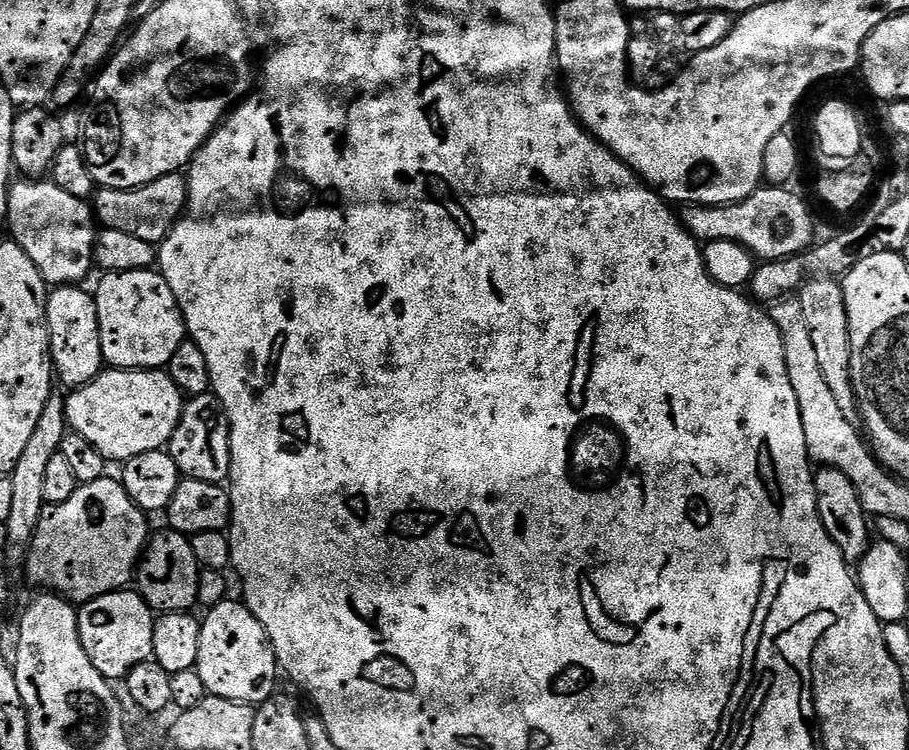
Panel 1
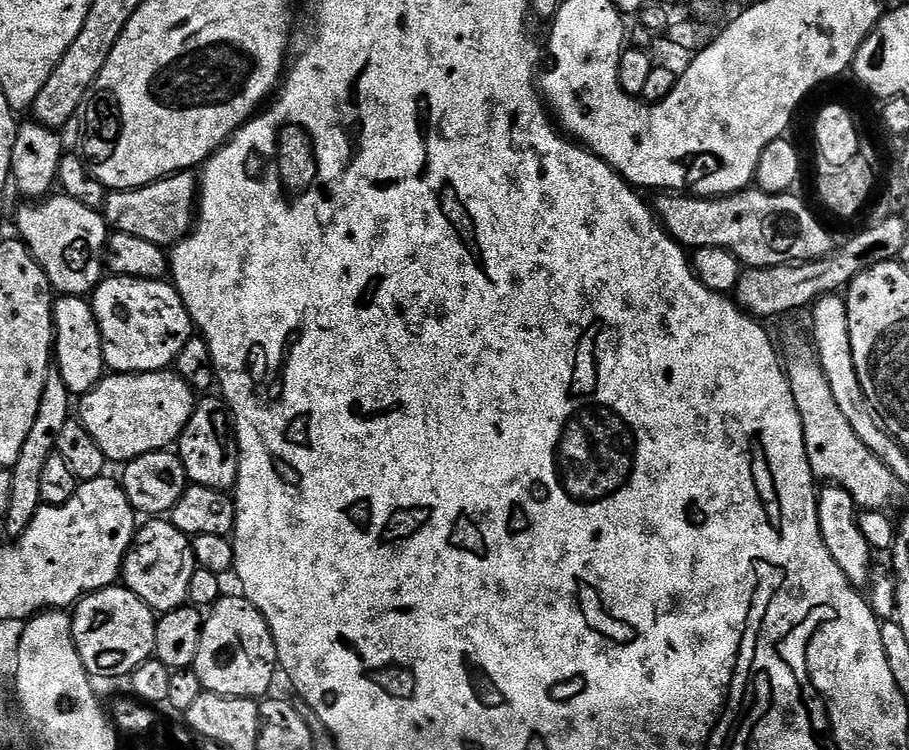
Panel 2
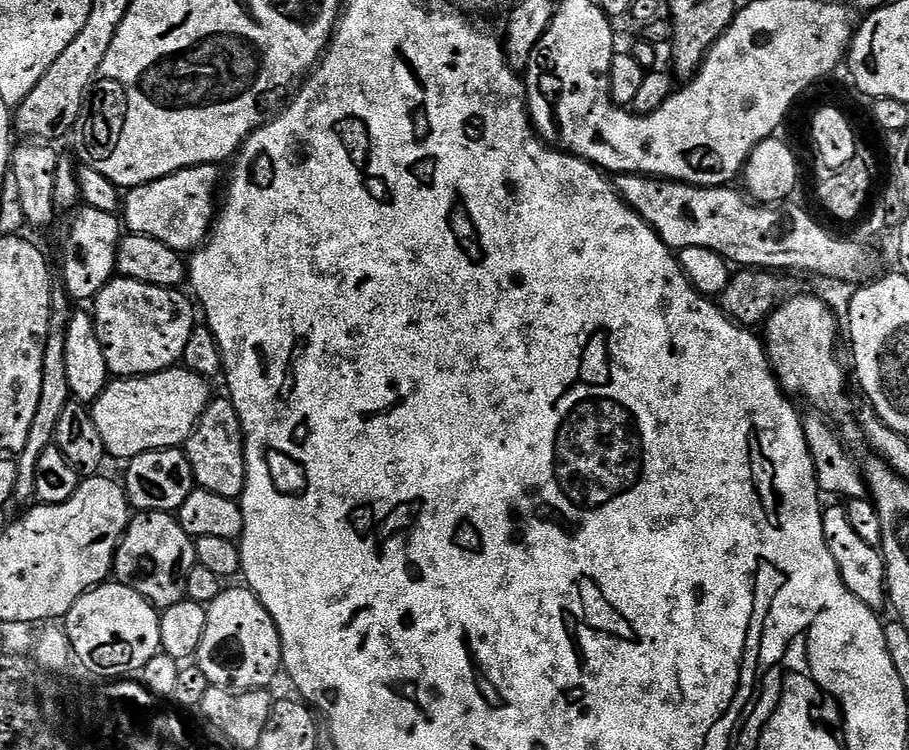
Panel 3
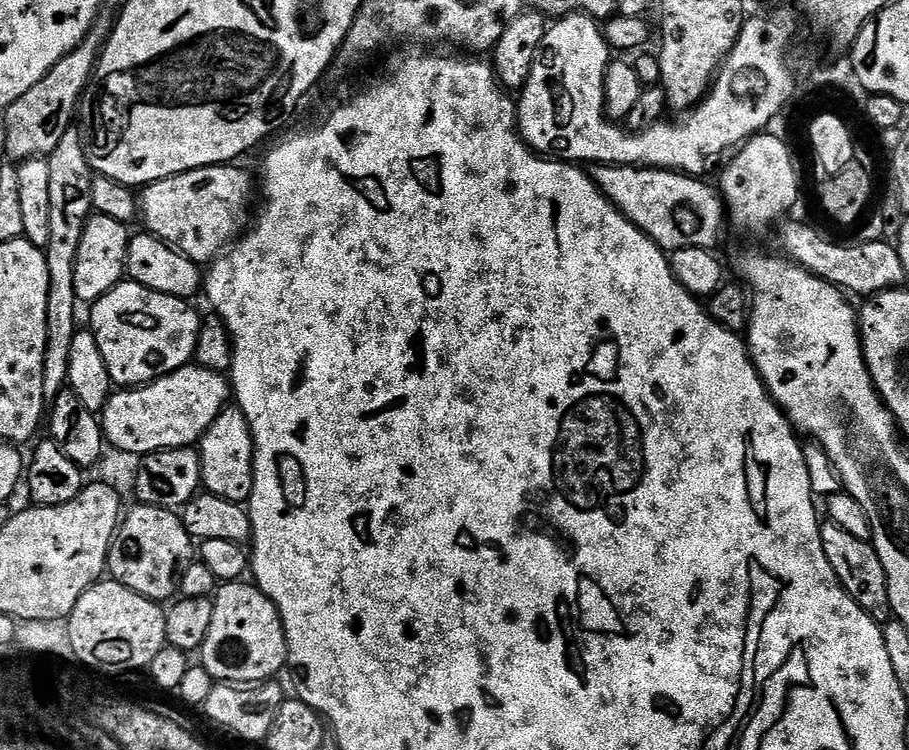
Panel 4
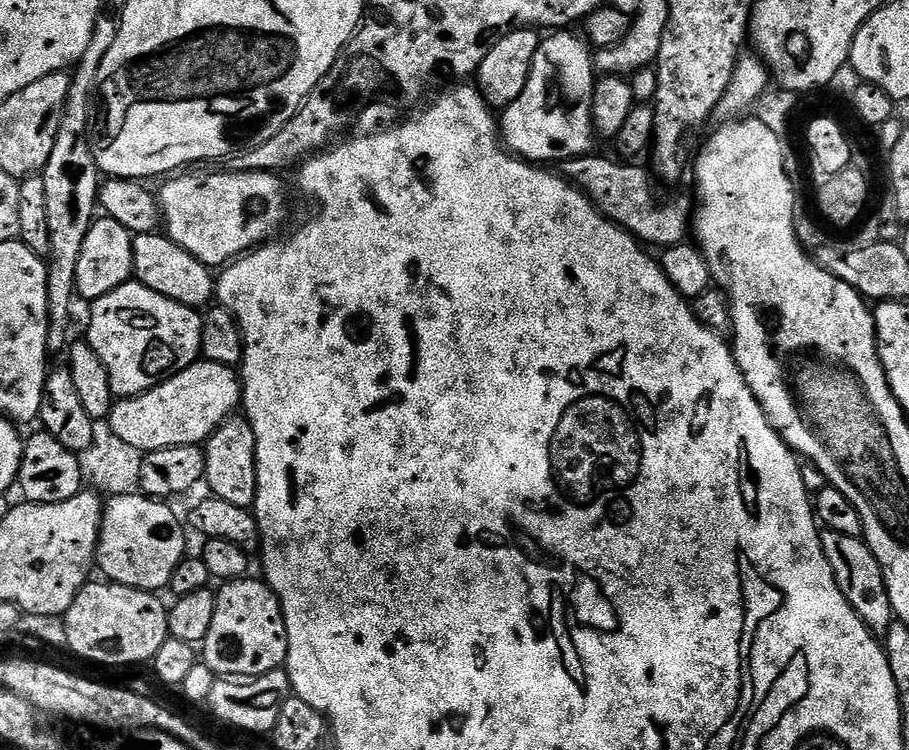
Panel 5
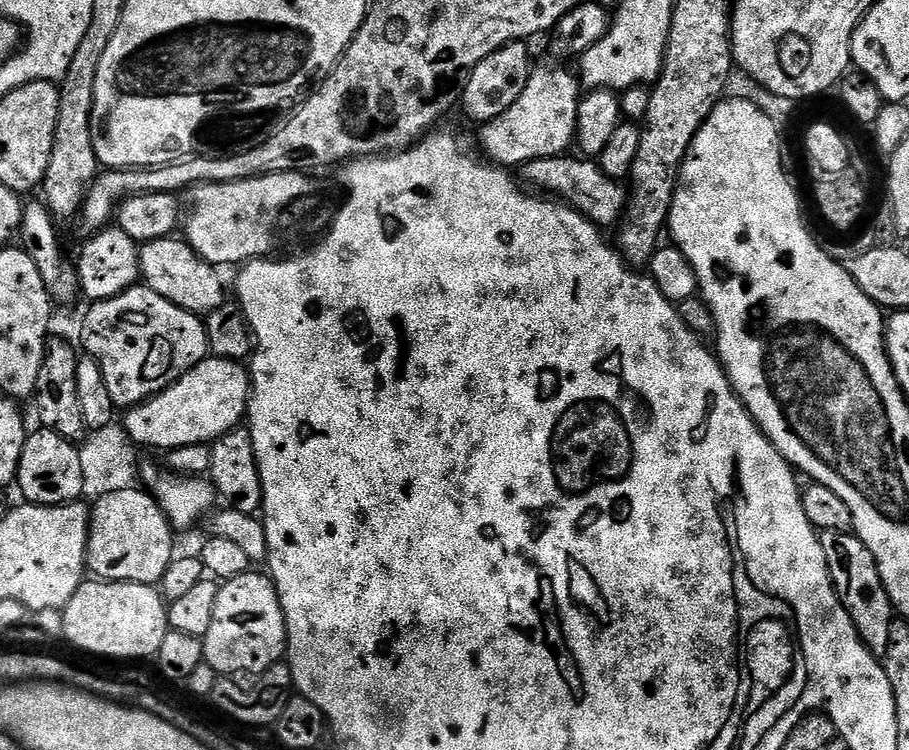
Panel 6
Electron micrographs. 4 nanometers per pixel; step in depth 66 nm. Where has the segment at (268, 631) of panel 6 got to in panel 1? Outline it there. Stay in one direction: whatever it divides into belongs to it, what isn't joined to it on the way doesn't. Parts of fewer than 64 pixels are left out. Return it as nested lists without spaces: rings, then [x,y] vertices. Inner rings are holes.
[[[229,598],[218,606],[207,609],[200,626],[200,641],[198,642],[198,662],[196,672],[202,678],[208,695],[233,700],[239,704],[250,704],[259,706],[272,699],[276,688],[276,672],[278,676],[278,665],[276,655],[272,649],[272,643],[268,641],[266,630],[258,618],[248,609],[247,604],[239,599]]]

